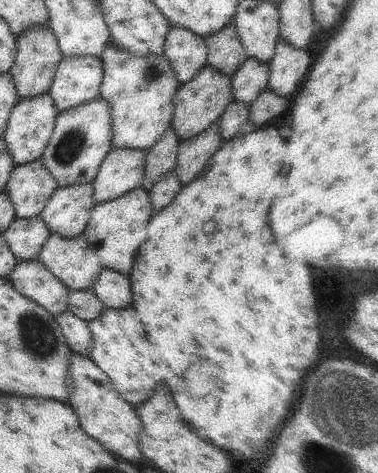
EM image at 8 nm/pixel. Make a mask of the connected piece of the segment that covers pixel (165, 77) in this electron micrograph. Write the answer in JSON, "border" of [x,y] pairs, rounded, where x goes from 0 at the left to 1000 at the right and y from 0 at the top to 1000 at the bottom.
{"border":[[[296,87],[275,104],[267,116],[272,133],[272,169],[262,205],[286,214],[296,230],[296,313],[397,315],[423,298],[444,268],[452,268],[463,218],[458,205],[479,182],[466,167],[466,154],[439,125],[434,112],[423,116],[354,116],[317,99],[307,99]]]}

